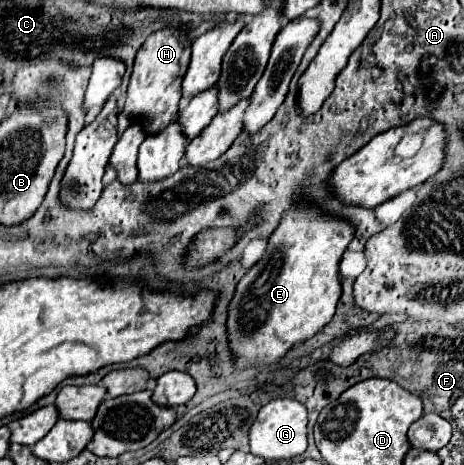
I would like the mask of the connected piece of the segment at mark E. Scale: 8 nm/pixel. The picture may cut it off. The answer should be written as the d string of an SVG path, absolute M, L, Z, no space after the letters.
M291 207L285 211L279 227L269 237L267 251L245 277L237 283L233 299L227 307L227 341L237 369L267 367L279 363L293 345L299 345L317 335L333 317L335 305L341 295L339 261L343 251L353 239L353 227L345 221L331 219L315 209Z

